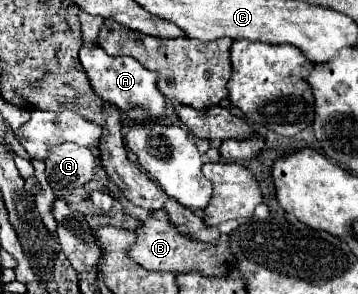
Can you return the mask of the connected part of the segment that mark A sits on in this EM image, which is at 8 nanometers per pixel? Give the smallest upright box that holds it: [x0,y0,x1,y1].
[80,47,166,117]

